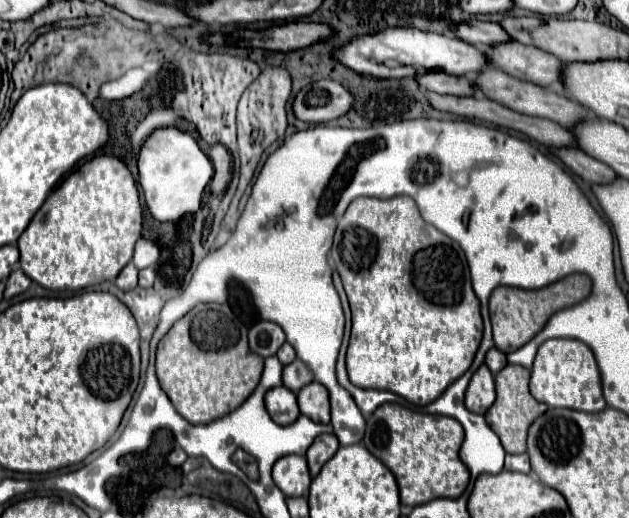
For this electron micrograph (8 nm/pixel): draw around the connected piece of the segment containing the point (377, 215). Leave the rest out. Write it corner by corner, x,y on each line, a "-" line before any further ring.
398,195
394,199
354,199
344,217
338,221
336,227
336,235
334,235
334,245
332,245
332,259
336,263
336,271
342,277
348,301
350,301
350,309
352,309
352,335
350,335
350,345
348,345
348,355
346,355
346,369
348,369
348,377
356,387
362,389
384,389
384,391
392,391
400,397
404,397
406,401
414,403
414,405
428,405
430,401
438,399
438,395
452,383
456,381
460,375
466,373
466,369
472,365
472,359
476,355
476,349
480,345
482,339
482,315
480,315
480,301
472,291
470,285
470,271
468,271
468,263
464,257
462,247
450,239
448,235
444,235
442,231
434,229
432,225
428,225
422,217
420,211
416,207
416,203
406,197
406,195

